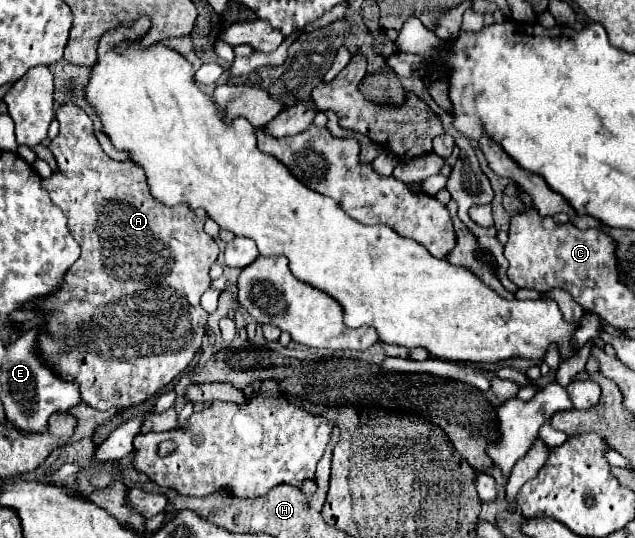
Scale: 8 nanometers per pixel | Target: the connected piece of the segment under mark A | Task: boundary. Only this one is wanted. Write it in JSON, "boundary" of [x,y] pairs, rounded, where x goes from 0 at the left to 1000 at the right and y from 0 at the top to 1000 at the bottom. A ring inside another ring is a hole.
{"boundary":[[[96,195],[87,210],[93,251],[77,266],[99,325],[71,333],[80,374],[109,411],[109,429],[128,455],[128,478],[102,507],[102,526],[61,567],[77,578],[71,597],[46,597],[36,608],[65,608],[61,656],[99,704],[124,712],[131,749],[165,764],[231,745],[250,723],[288,697],[301,678],[323,623],[326,582],[313,556],[329,533],[329,496],[342,485],[345,459],[320,429],[326,396],[298,381],[266,385],[235,362],[222,310],[206,299],[178,299],[150,255],[150,232],[121,195]]]}

